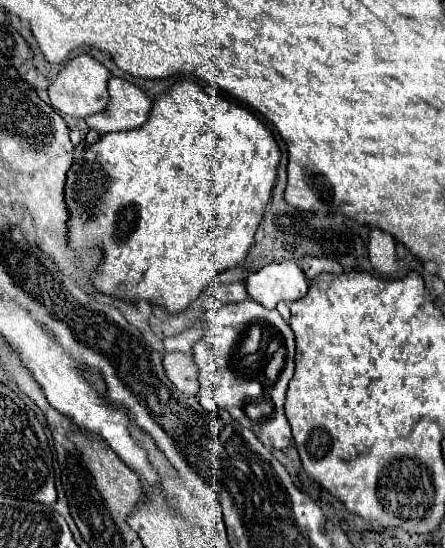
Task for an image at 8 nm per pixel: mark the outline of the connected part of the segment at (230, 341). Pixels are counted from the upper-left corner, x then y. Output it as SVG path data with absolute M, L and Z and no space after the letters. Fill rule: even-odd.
M252 299L220 307L216 319L204 327L202 339L194 343L192 353L200 369L198 401L206 411L226 409L242 427L254 429L256 437L270 451L284 451L290 447L292 433L284 415L284 397L288 381L294 375L294 333L276 309L264 309ZM248 327L250 331L260 331L256 345L248 343ZM258 401L268 401L274 407L266 423L252 423L246 417L246 405Z

